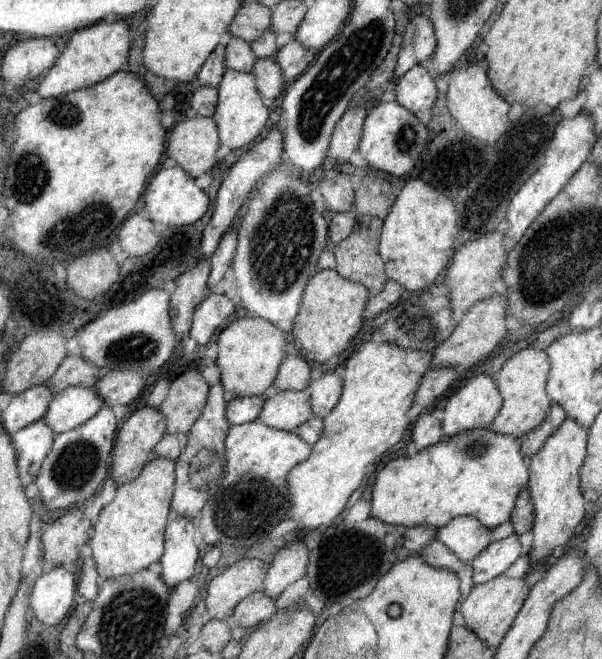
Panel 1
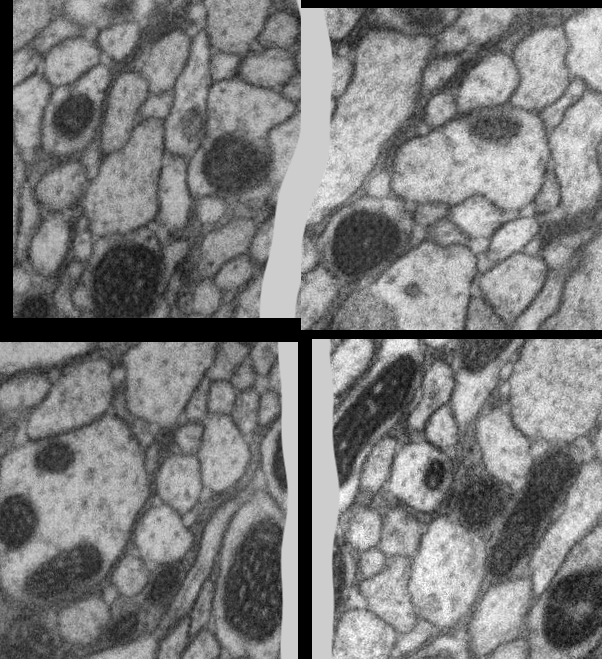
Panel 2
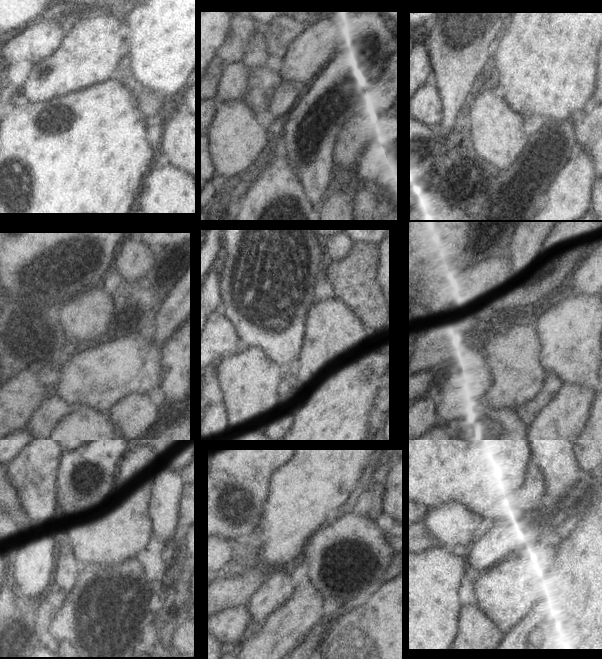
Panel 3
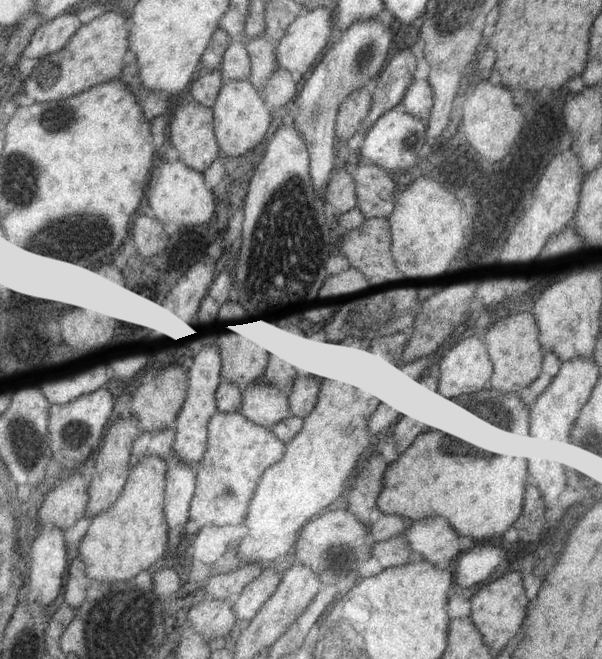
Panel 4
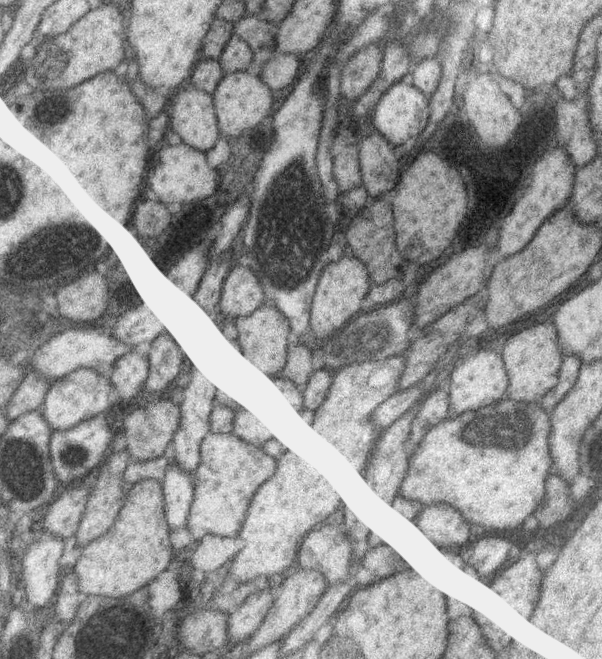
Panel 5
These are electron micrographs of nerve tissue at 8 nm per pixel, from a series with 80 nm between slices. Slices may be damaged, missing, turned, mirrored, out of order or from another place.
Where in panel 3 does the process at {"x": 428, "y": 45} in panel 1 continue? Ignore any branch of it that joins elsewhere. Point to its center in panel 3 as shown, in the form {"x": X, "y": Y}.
{"x": 417, "y": 66}

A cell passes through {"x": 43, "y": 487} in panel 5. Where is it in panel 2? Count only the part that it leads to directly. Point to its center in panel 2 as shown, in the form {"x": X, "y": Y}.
{"x": 27, "y": 102}

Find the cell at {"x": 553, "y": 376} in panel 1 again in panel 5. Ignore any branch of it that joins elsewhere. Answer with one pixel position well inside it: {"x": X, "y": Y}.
{"x": 588, "y": 323}

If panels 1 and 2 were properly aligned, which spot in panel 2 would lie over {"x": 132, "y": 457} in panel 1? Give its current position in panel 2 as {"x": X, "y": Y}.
{"x": 124, "y": 114}

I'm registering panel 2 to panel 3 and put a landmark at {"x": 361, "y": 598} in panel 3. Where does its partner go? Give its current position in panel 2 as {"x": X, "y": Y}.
{"x": 377, "y": 272}

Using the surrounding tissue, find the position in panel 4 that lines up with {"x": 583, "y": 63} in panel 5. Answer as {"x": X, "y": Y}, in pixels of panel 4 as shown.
{"x": 591, "y": 57}

